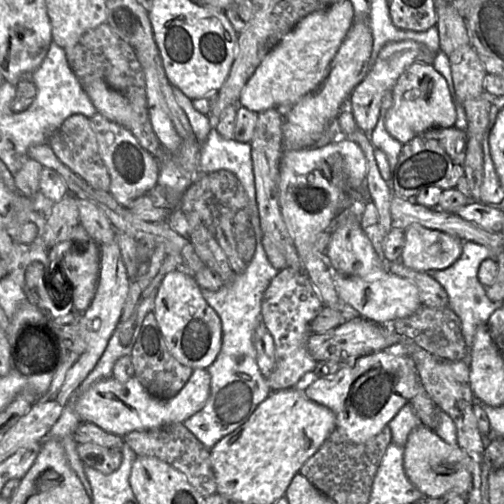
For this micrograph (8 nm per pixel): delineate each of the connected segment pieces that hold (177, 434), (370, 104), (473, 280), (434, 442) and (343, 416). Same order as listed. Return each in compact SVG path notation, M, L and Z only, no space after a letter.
M172 423L143 431L132 431L122 438L137 456L156 457L185 474L188 482L204 497L217 493L216 479L209 459L210 449L205 447L183 423Z
M413 40L385 44L375 57L365 78L354 88L345 101L346 108L352 112L358 128L363 133L370 134L378 122L382 99L387 92L392 91L399 76L414 63L433 64L436 55L437 53L425 45Z
M464 241L458 260L443 270L427 271L446 291L448 307L459 317L462 333L467 346L473 346L473 340L479 326L486 325L491 314L503 305L502 301L493 302L486 296L486 287L478 279L478 269L485 259L494 259L494 253L486 246L471 241Z
M420 425L414 428L404 445L404 470L424 497L438 498L449 492L467 496L472 487L472 459L457 444L448 444L434 431Z
M381 350L341 365L334 375L316 378L303 389L310 400L334 413L335 429L350 442L363 443L375 437L418 392L417 369L405 355Z

